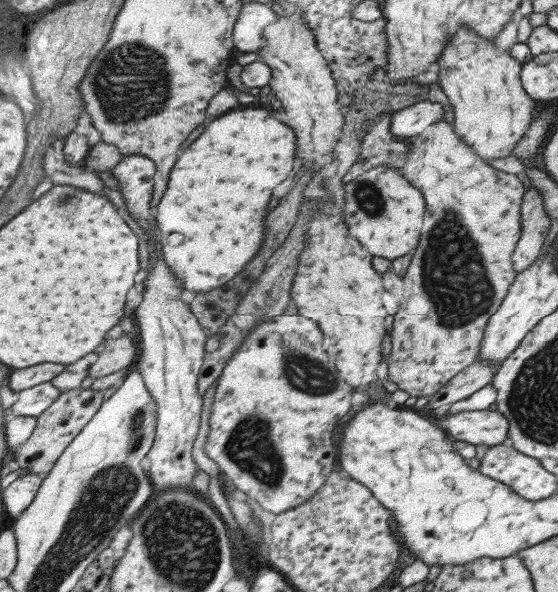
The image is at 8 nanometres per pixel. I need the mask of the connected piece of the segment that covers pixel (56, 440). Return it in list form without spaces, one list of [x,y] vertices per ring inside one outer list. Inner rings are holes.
[[[77,388],[60,393],[58,399],[42,415],[37,417],[37,424],[33,434],[20,445],[17,454],[20,467],[31,470],[34,474],[48,473],[58,458],[72,440],[84,429],[84,426],[94,417],[103,402],[104,393],[89,389]]]

